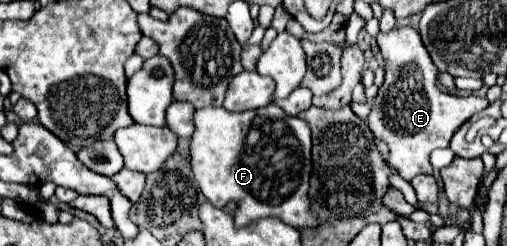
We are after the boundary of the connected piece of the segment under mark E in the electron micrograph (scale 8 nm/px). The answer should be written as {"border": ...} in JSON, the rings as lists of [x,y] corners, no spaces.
{"border":[[[410,26],[380,32],[376,36],[380,52],[384,56],[386,78],[372,102],[368,126],[374,136],[388,144],[388,164],[404,178],[412,180],[418,174],[432,174],[430,152],[436,148],[448,148],[452,134],[476,112],[488,106],[486,98],[476,94],[452,96],[436,86],[436,66],[432,64],[418,32]]]}

